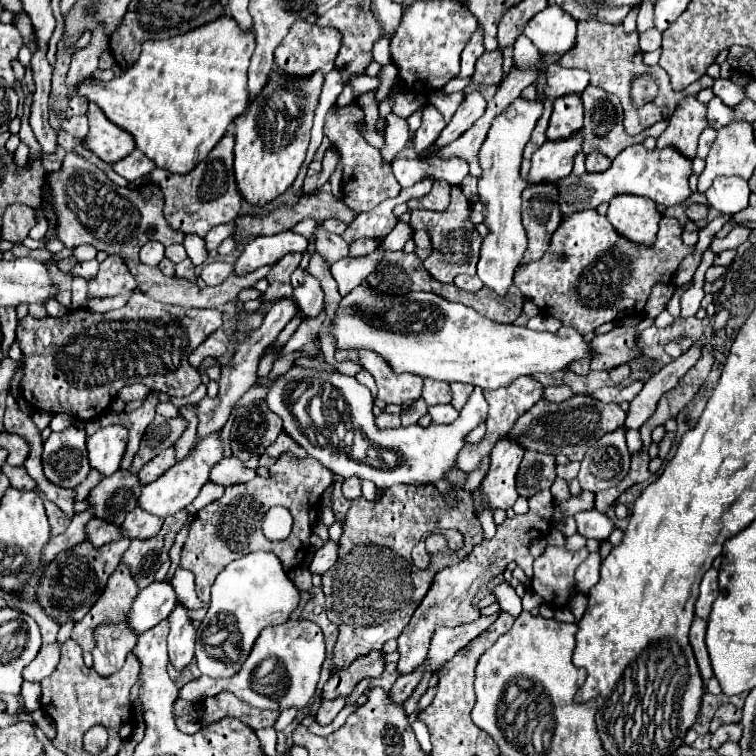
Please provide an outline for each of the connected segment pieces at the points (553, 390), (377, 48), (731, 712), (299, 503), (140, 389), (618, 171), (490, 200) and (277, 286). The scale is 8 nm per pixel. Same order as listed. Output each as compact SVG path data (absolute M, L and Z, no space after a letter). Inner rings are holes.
M560 385L560 387L546 387L544 389L544 399L548 401L554 401L554 403L560 403L560 401L566 401L572 397L572 391L566 387L566 385Z
M384 37L377 41L372 49L373 59L381 66L392 63L390 53L390 38Z
M726 703L716 711L716 715L712 719L712 725L710 725L710 731L714 733L720 725L726 725L726 723L740 723L740 719L742 719L742 711L736 705Z
M288 453L280 455L280 459L270 467L270 477L254 477L248 483L240 485L228 485L224 495L202 507L188 531L186 543L182 547L182 559L180 567L188 569L194 573L194 583L196 583L196 595L204 601L210 603L210 587L216 581L216 575L234 559L252 553L252 551L272 551L282 559L282 565L286 571L300 567L310 551L310 535L312 527L318 521L318 509L320 509L320 499L322 493L330 487L332 483L332 473L324 465L318 465L312 457L306 459L296 459ZM282 505L290 509L294 517L292 533L284 541L270 541L262 533L262 521L264 515L270 507Z
M134 383L134 385L128 385L128 387L120 389L118 397L120 397L122 401L126 401L126 403L128 403L128 401L134 401L134 399L144 399L148 393L150 393L150 389L148 389L146 385Z
M632 145L630 149L624 149L604 173L586 173L582 177L568 175L560 185L560 209L564 217L574 213L574 209L596 209L600 203L610 201L614 195L630 193L630 195L642 195L648 199L654 199L656 203L670 207L682 203L690 195L688 177L692 175L692 161L684 157L678 149L652 149L648 151L644 145Z
M516 99L498 119L494 119L488 137L478 153L478 161L482 167L482 177L478 179L478 195L484 207L482 209L484 225L488 227L488 235L484 237L480 249L478 277L486 287L490 287L502 297L508 293L514 279L514 271L528 249L528 237L522 225L522 203L520 203L520 193L526 187L526 181L520 175L520 165L524 147L530 141L530 133L540 115L542 115L542 101Z
M302 253L286 254L280 261L278 261L268 273L268 291L262 295L264 301L274 301L274 299L284 299L292 295L292 285L290 285L290 273L299 267L302 259Z

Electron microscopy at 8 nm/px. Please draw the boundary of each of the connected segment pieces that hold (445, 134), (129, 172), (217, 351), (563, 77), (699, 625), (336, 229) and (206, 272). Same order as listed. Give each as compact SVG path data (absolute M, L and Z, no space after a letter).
M472 91L472 93L464 95L464 101L460 103L458 111L454 113L452 121L446 125L446 129L442 131L442 135L438 137L434 149L442 147L442 145L448 145L450 141L458 139L462 135L462 131L466 131L466 129L472 127L472 123L484 113L484 109L486 109L486 101L484 101L484 97L482 97L480 91Z
M134 149L128 157L116 161L112 167L114 167L114 171L116 171L118 175L122 175L124 179L136 181L136 179L148 175L148 173L156 167L156 163L154 163L152 159L148 159L146 155L142 155L140 149Z
M218 329L190 353L188 361L192 367L198 367L206 357L222 357L226 353L226 347L228 347L228 337L222 329Z
M560 63L548 67L546 99L556 99L568 93L582 93L590 83L590 75L582 69L566 69Z
M696 617L694 623L692 623L692 627L690 627L690 645L694 649L696 663L698 663L700 673L702 673L702 681L706 685L708 679L712 677L712 665L710 665L708 649L706 649L706 643L704 643L704 633L706 633L706 619Z
M334 217L322 221L320 225L322 225L322 229L324 229L326 233L336 233L336 235L340 235L340 233L346 229L346 225L344 225L340 219L334 219Z
M212 261L212 263L206 263L200 271L202 279L206 285L218 285L222 283L228 275L232 275L234 271L234 263L226 263L226 261Z

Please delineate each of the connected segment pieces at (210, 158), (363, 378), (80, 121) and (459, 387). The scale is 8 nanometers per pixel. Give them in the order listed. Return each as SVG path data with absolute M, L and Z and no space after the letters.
M228 131L216 147L206 155L204 161L200 161L190 173L172 173L168 169L156 167L150 175L150 181L160 185L166 205L164 213L166 219L174 229L182 229L184 233L196 233L204 237L212 227L230 223L238 217L242 195L238 193L236 177L234 177L234 133Z
M362 369L355 377L359 383L365 385L370 389L370 392L375 399L377 396L377 386L373 376L367 370Z
M70 117L62 121L62 129L68 131L74 137L86 137L88 135L88 119L82 117Z
M454 383L454 385L450 385L452 387L452 405L460 411L464 405L466 405L466 401L468 401L468 397L472 395L472 391L474 391L474 387L472 385L462 385L462 383Z

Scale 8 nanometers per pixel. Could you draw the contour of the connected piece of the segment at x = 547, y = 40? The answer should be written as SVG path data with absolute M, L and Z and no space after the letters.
M548 5L526 23L524 35L538 47L540 53L564 55L576 45L576 25L574 17L566 11Z

